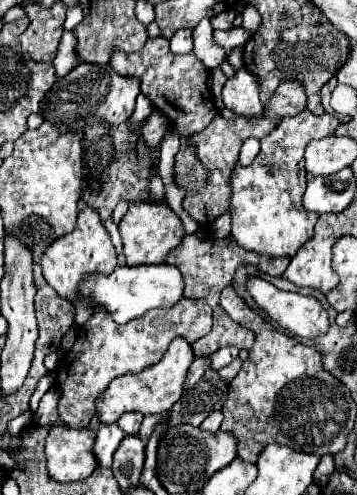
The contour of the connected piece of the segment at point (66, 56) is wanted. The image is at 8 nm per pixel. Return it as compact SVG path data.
M65 31L59 43L59 51L57 57L53 59L53 67L55 67L55 77L61 79L65 77L65 73L69 73L73 67L77 67L77 37L75 31Z

